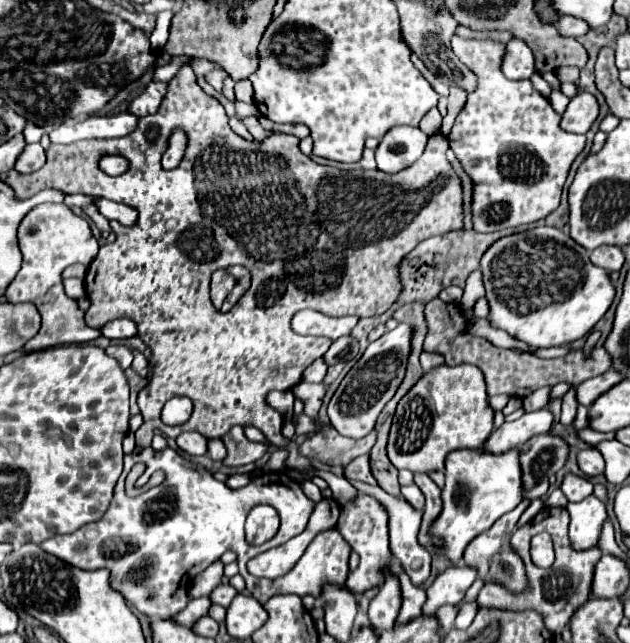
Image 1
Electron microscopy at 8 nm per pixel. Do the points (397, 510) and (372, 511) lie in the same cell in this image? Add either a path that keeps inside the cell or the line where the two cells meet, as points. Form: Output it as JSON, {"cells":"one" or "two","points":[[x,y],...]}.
{"cells":"two","points":[[360,495],[369,495],[384,506],[389,517],[389,544],[393,558]]}

